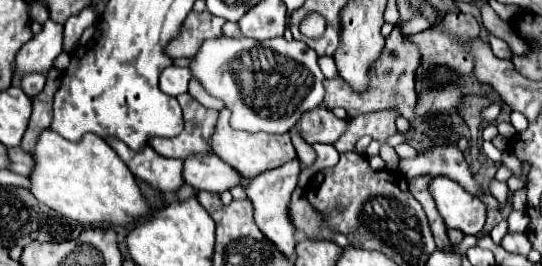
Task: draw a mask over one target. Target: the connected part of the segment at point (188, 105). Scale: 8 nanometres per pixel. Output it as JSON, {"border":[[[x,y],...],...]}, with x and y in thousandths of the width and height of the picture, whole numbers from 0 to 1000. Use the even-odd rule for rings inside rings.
{"border":[[[334,353],[327,376],[338,406],[338,496],[319,519],[282,515],[275,530],[277,549],[299,586],[334,602],[360,571],[386,571],[386,511],[400,459],[400,414],[382,414],[349,353]]]}

